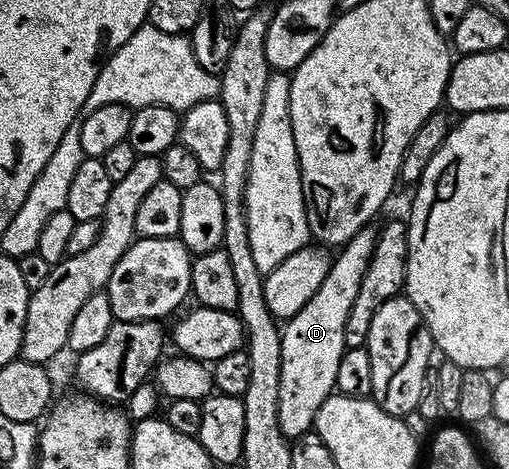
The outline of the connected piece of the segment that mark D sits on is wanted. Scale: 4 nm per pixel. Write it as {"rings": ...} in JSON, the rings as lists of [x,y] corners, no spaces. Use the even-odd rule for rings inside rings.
{"rings":[[[368,226],[361,229],[347,244],[338,249],[337,255],[329,266],[329,274],[325,274],[325,282],[293,314],[293,318],[286,321],[281,328],[281,390],[277,390],[277,418],[288,438],[302,438],[306,432],[312,431],[317,418],[317,410],[321,410],[323,403],[335,392],[337,382],[337,365],[341,363],[341,354],[345,348],[345,318],[349,318],[349,310],[353,310],[353,302],[357,298],[357,290],[361,290],[361,278],[365,278],[365,270],[373,258],[373,250],[377,246],[378,231]]]}

